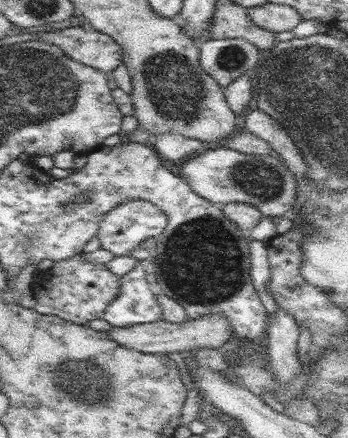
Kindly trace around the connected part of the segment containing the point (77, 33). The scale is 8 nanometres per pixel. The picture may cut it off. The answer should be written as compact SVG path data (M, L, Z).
M75 26L45 32L37 39L61 48L73 60L93 66L110 77L117 66L123 65L123 49L118 43L91 27Z

